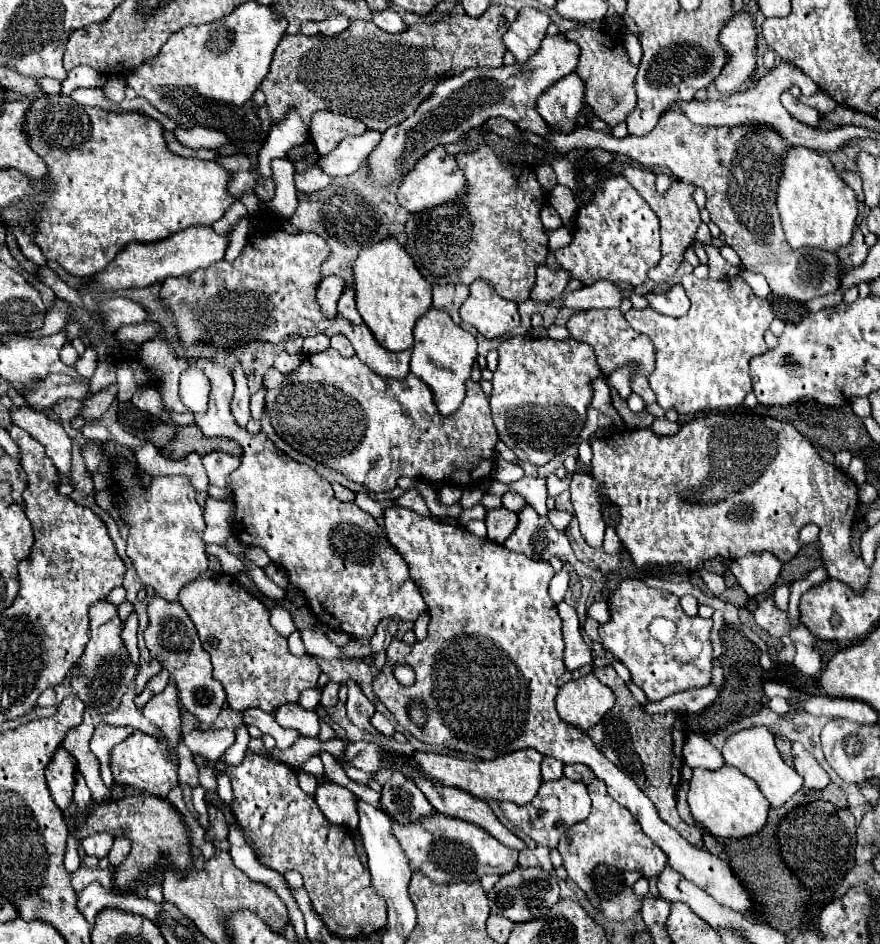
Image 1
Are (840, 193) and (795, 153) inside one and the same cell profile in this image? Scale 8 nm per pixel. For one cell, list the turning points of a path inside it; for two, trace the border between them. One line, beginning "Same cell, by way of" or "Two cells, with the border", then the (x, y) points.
Same cell, by way of (812, 176)

